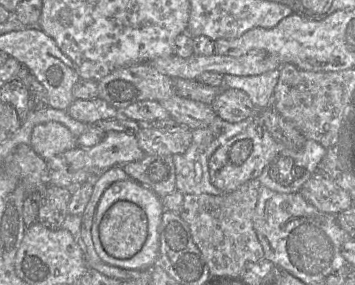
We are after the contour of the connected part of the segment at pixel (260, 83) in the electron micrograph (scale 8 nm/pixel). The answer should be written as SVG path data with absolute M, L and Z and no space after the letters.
M280 69L259 75L224 75L224 85L229 89L244 91L257 108L272 106L274 89L280 77Z

